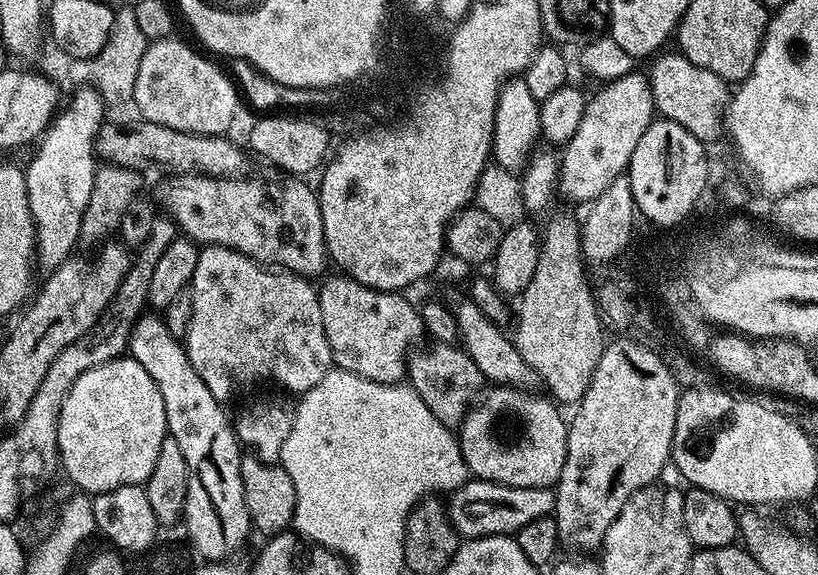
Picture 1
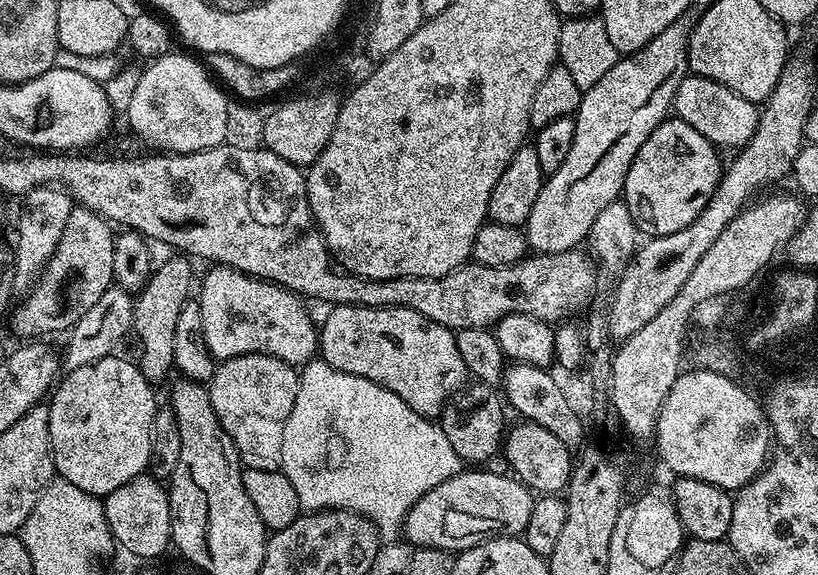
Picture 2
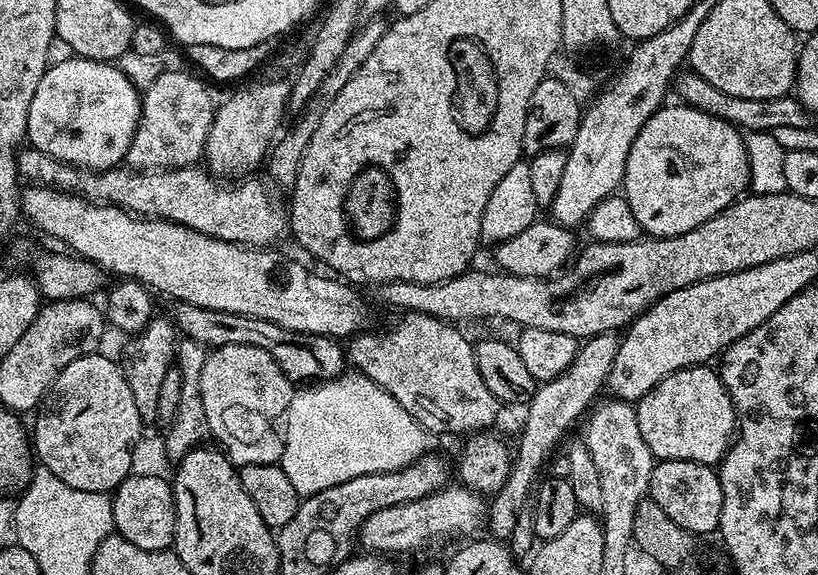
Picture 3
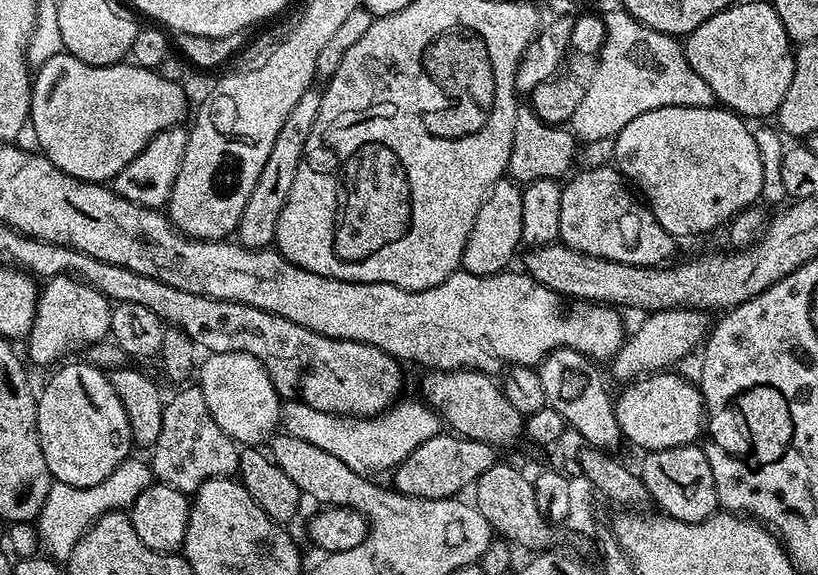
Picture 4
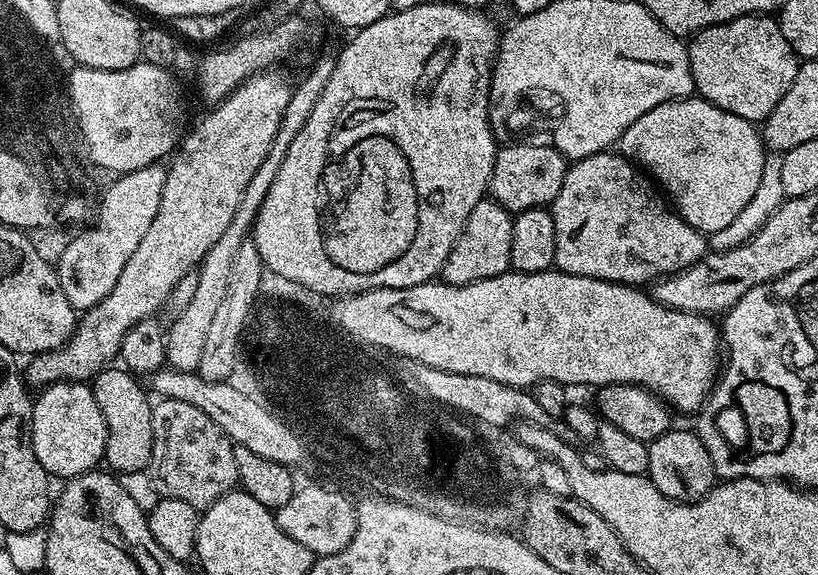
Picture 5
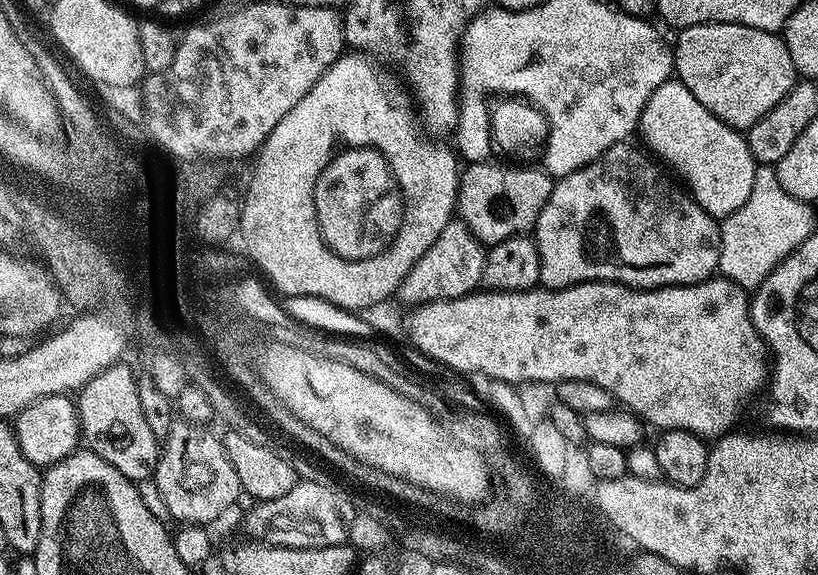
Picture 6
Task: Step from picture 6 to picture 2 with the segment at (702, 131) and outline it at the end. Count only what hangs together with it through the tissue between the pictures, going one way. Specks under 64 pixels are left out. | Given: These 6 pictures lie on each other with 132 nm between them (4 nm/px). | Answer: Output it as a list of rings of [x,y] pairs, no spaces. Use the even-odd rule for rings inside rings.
[[[669,118],[642,142],[626,174],[622,199],[645,237],[674,234],[698,218],[710,202],[722,175],[721,153],[694,126]]]

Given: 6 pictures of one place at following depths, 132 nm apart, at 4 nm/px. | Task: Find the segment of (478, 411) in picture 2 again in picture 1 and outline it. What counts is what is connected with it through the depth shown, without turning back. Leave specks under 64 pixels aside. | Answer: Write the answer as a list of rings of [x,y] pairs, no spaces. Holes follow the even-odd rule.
[[[435,342],[429,345],[429,348],[421,347],[407,357],[407,383],[418,394],[418,398],[426,402],[430,414],[434,414],[438,422],[442,422],[453,430],[459,429],[464,415],[468,413],[477,397],[485,391],[484,375],[482,370],[478,370],[478,366],[474,366],[474,358],[470,358],[463,347]]]

